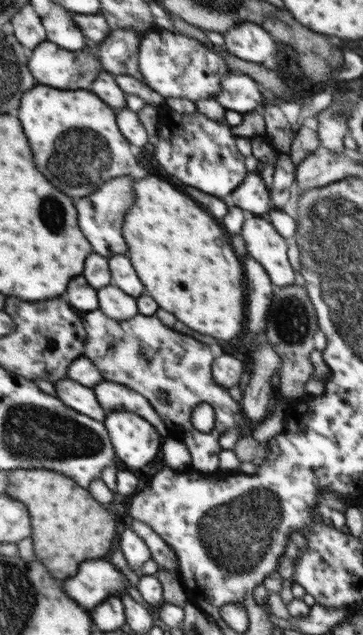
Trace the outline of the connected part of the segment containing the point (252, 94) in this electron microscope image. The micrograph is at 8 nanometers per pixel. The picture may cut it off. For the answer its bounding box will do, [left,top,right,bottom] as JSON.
[214,71,266,114]

